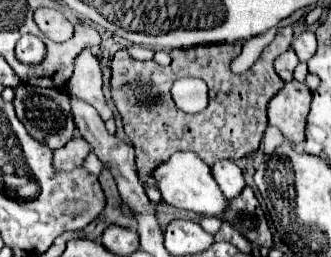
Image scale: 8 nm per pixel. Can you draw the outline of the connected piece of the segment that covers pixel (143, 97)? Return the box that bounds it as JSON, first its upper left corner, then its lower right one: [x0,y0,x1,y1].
[110,26,294,186]

